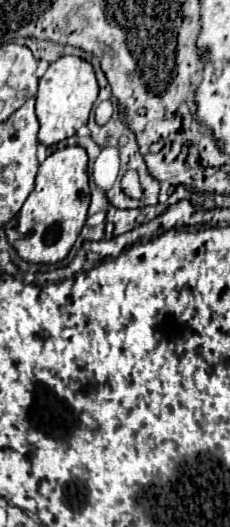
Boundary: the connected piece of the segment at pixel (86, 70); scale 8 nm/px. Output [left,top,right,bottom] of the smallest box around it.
[36,56,98,146]

